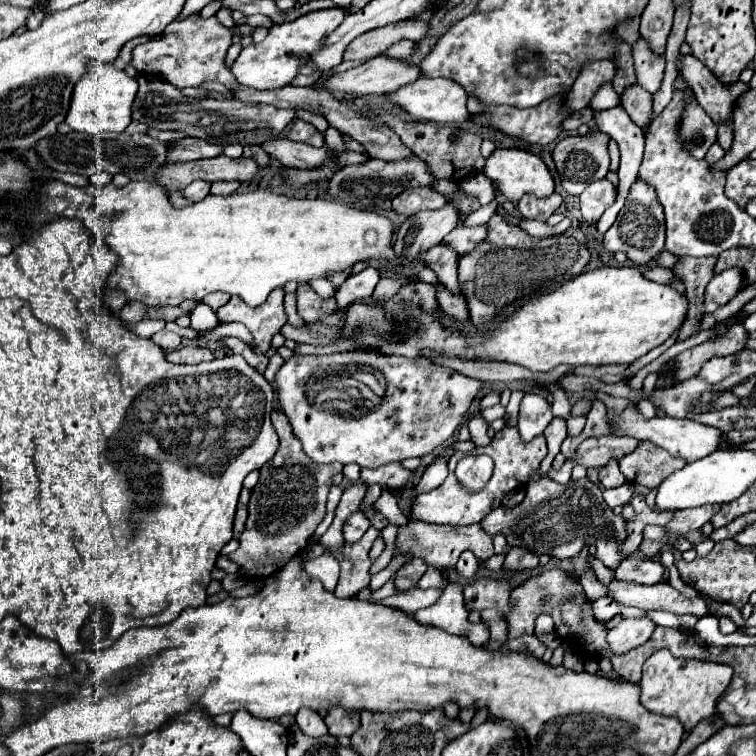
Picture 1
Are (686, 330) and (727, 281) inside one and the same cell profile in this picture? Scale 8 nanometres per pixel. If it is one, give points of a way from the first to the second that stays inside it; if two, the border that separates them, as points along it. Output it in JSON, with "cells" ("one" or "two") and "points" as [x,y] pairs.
{"cells":"two","points":[[704,314],[702,308],[705,287],[708,285],[708,282],[711,281],[711,279],[714,277],[714,274]]}

